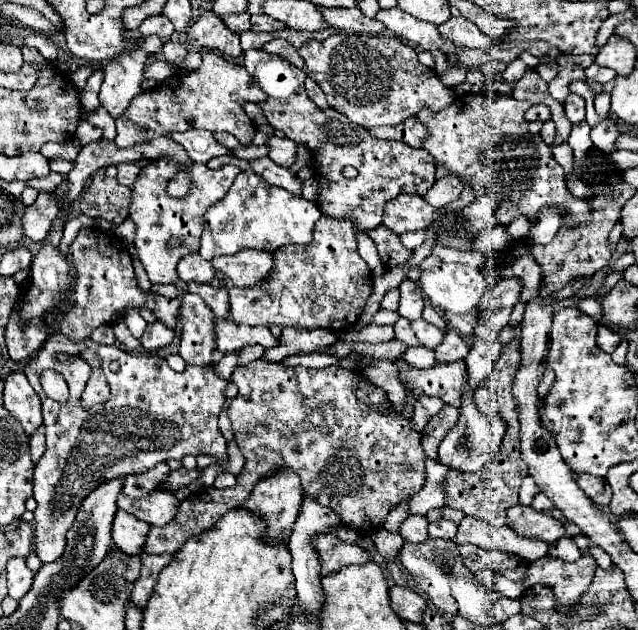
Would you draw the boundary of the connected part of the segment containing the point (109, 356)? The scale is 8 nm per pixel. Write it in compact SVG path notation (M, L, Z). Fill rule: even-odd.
M52 334L42 350L26 364L24 374L42 400L46 426L46 452L34 468L34 498L38 502L34 510L34 532L36 554L42 564L56 562L64 554L66 532L82 500L102 482L126 474L142 474L158 462L170 458L182 460L188 454L208 454L218 458L220 464L228 460L226 440L218 428L218 414L224 408L222 394L228 382L218 378L210 366L186 366L186 370L178 374L164 358L154 354L144 352L132 356L116 346L96 344L90 338L74 342L64 334ZM84 348L98 352L102 358L102 370L111 390L108 402L90 410L80 408L80 396L90 378L90 366L78 356ZM58 354L66 354L68 360L58 362L54 358ZM110 362L118 362L120 370L110 372ZM44 370L62 374L70 388L68 402L60 404L44 394L40 386L40 374ZM90 426L102 428L92 430Z

